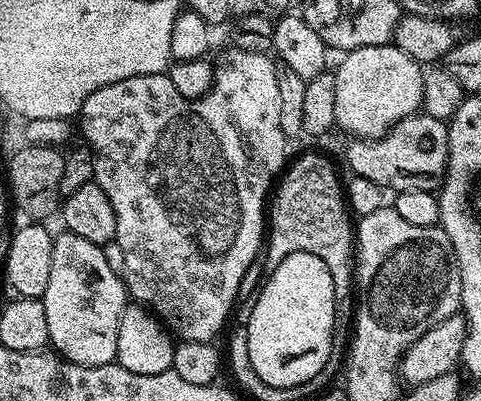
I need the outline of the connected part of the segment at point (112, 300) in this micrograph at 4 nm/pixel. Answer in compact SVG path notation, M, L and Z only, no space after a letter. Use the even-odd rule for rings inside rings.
M65 230L54 236L52 275L41 302L48 318L48 334L53 351L63 360L87 368L104 366L116 360L116 334L122 311L128 307L123 277L108 266L99 245Z

